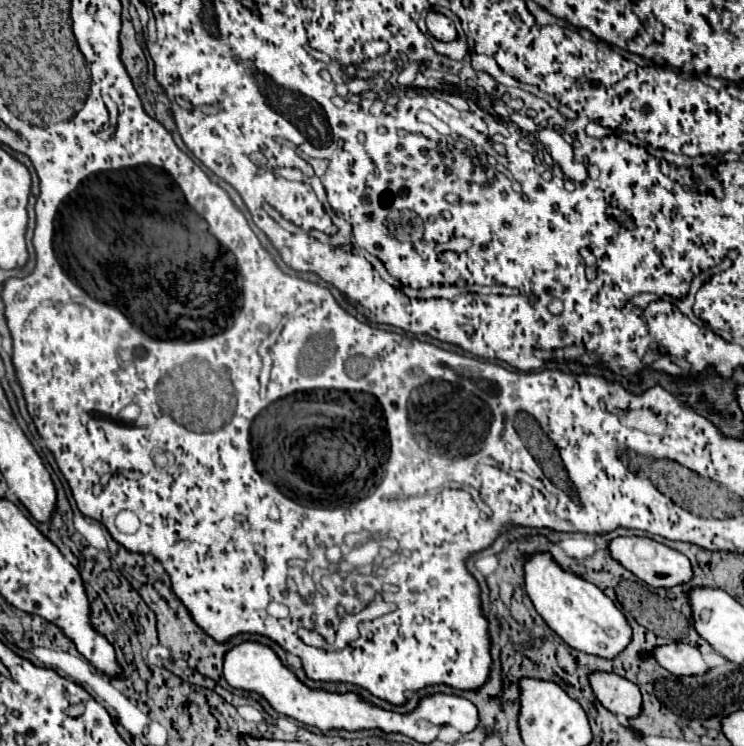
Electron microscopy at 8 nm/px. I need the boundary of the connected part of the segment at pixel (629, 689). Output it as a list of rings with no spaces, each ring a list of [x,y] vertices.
[[[608,672],[590,674],[590,684],[604,708],[620,718],[636,718],[642,710],[642,694],[634,682]]]

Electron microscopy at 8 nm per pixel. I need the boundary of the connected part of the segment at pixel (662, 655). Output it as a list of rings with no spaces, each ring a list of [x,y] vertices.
[[[672,642],[668,646],[660,646],[652,654],[660,662],[660,666],[672,672],[674,676],[704,676],[710,670],[700,650],[684,642]]]

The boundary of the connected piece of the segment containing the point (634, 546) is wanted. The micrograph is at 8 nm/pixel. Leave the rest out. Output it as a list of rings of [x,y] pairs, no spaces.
[[[620,536],[620,538],[614,538],[610,542],[608,550],[610,550],[612,558],[616,558],[624,568],[628,568],[632,574],[636,574],[642,582],[646,582],[652,588],[672,588],[672,586],[690,582],[694,578],[692,564],[684,554],[680,554],[680,552],[676,552],[664,544],[658,544],[650,538]]]

